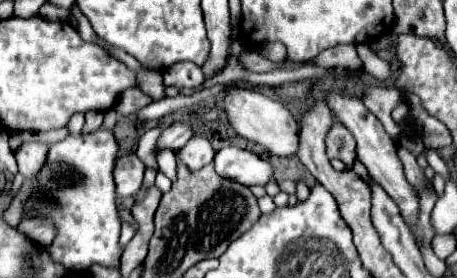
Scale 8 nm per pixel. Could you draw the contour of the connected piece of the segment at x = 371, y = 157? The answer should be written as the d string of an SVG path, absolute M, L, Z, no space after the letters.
M329 93L329 107L339 117L339 121L353 133L357 141L357 159L367 167L369 175L379 181L379 185L389 193L393 201L397 201L401 209L401 217L405 219L407 227L413 235L417 235L417 217L419 217L419 197L415 193L415 187L405 179L403 165L397 157L397 146L384 130L381 122L373 115L359 99L351 97L349 93Z

